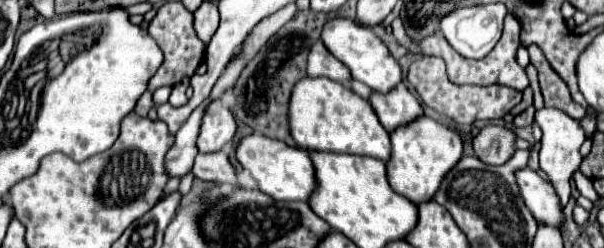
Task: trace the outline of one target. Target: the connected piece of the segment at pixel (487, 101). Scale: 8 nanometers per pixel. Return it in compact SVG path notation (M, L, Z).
M432 56L418 58L408 70L408 80L416 88L416 92L420 94L420 98L424 100L426 106L434 108L440 114L446 114L456 124L472 124L474 120L502 118L522 100L522 92L512 90L510 86L500 86L500 84L458 86L458 84L452 84L448 80L448 74L446 74L446 62L442 58L432 58Z

